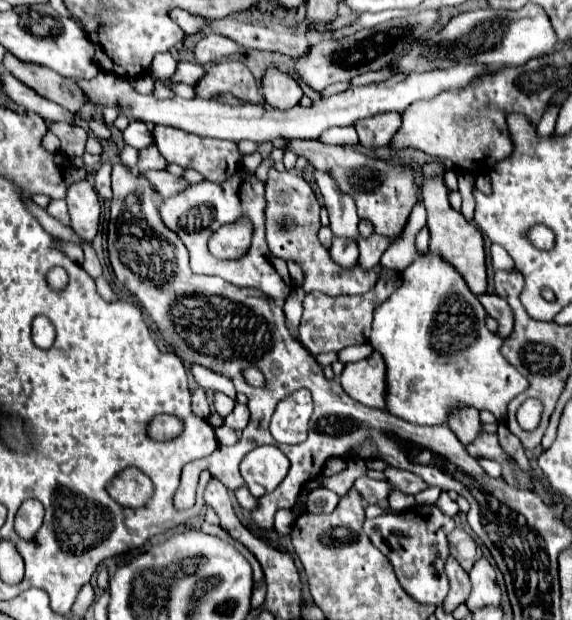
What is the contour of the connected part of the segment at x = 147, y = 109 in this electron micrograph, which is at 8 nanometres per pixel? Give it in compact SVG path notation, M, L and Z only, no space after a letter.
M452 65L446 69L432 69L424 73L398 73L396 77L382 81L382 83L370 83L364 87L350 87L344 93L336 93L330 97L322 97L312 103L312 107L296 107L296 109L272 109L272 107L258 107L258 105L242 105L242 107L230 107L230 105L220 105L216 101L206 101L206 99L166 99L158 101L152 95L140 95L132 89L124 77L116 77L114 73L104 73L100 71L96 79L92 81L78 81L78 85L84 89L88 95L90 103L102 105L102 107L122 107L128 111L128 115L138 117L144 123L154 123L154 125L168 125L176 129L184 129L188 133L200 135L200 137L218 137L218 139L228 139L234 143L240 143L244 139L258 144L268 146L269 153L273 148L288 149L286 139L318 139L326 129L330 127L346 127L352 125L358 119L372 117L376 113L384 111L404 111L408 105L420 99L432 99L440 95L442 91L460 91L480 77L490 73L488 67L478 67L478 65Z

